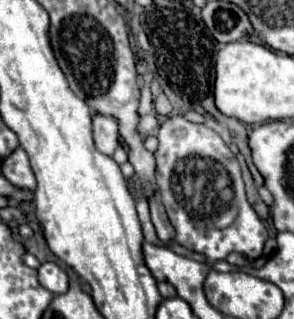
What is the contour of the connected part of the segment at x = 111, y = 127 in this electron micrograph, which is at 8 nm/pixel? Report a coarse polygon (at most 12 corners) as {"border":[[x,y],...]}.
{"border":[[93,115],[95,147],[113,155],[119,147],[117,121]]}

